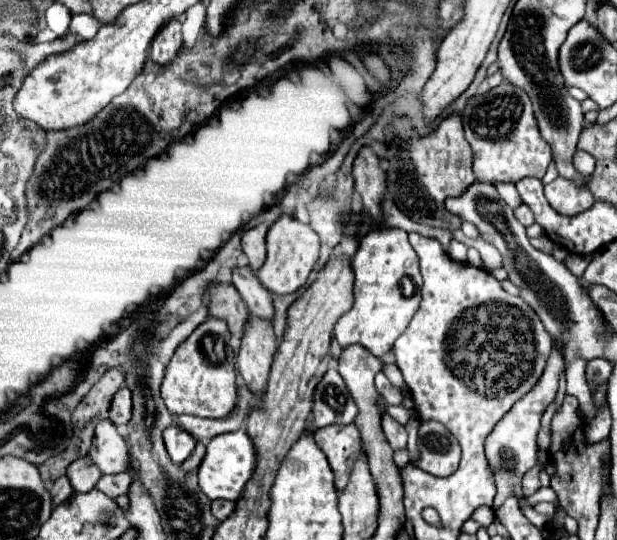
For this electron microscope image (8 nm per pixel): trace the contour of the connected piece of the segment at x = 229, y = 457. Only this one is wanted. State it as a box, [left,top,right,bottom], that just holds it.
[199,430,257,500]

